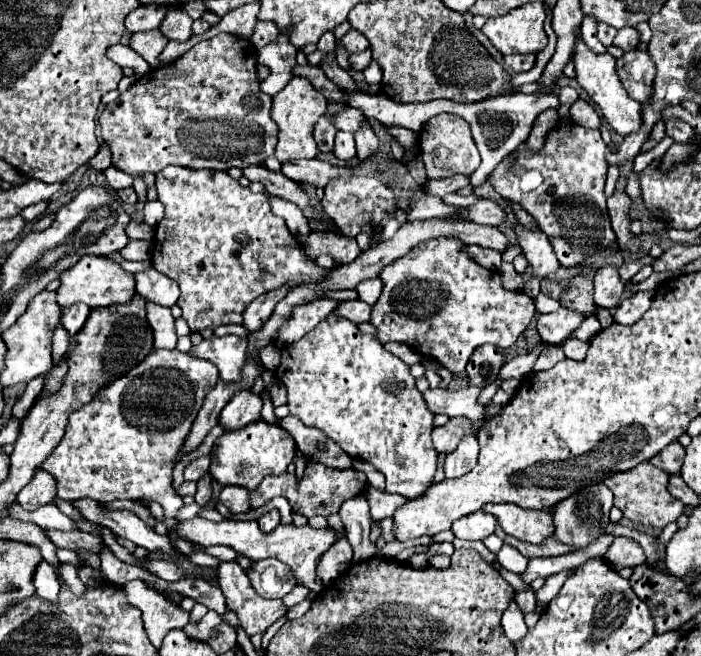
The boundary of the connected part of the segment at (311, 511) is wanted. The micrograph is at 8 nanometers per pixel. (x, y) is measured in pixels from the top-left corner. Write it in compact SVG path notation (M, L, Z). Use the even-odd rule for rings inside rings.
M308 464L304 470L304 476L300 480L296 480L296 474L284 472L280 476L266 476L256 490L250 492L250 510L258 510L260 506L264 506L270 498L274 496L286 496L292 512L298 512L306 518L312 518L316 514L328 518L330 514L336 514L342 506L344 500L362 494L368 488L366 482L366 474L358 472L358 470L330 470L328 466L322 464Z

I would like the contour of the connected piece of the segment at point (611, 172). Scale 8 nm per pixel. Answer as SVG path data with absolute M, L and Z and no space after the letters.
M610 166L607 171L607 179L605 183L605 195L606 197L612 196L615 190L616 181L620 175L619 168L617 166Z

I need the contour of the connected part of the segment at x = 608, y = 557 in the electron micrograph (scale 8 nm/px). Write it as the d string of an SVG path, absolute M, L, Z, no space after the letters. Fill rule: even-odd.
M616 538L616 540L610 544L608 552L604 554L604 560L606 560L614 570L620 570L620 568L624 568L624 566L634 568L634 566L638 566L638 564L644 562L644 550L642 550L636 542L628 540L628 538Z

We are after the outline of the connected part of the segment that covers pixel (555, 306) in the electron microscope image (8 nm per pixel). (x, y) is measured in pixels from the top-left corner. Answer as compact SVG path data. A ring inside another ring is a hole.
M542 292L537 295L537 299L536 297L534 298L534 304L536 310L542 314L555 312L561 307L560 301L558 299L553 299L551 297L545 296L545 294Z

